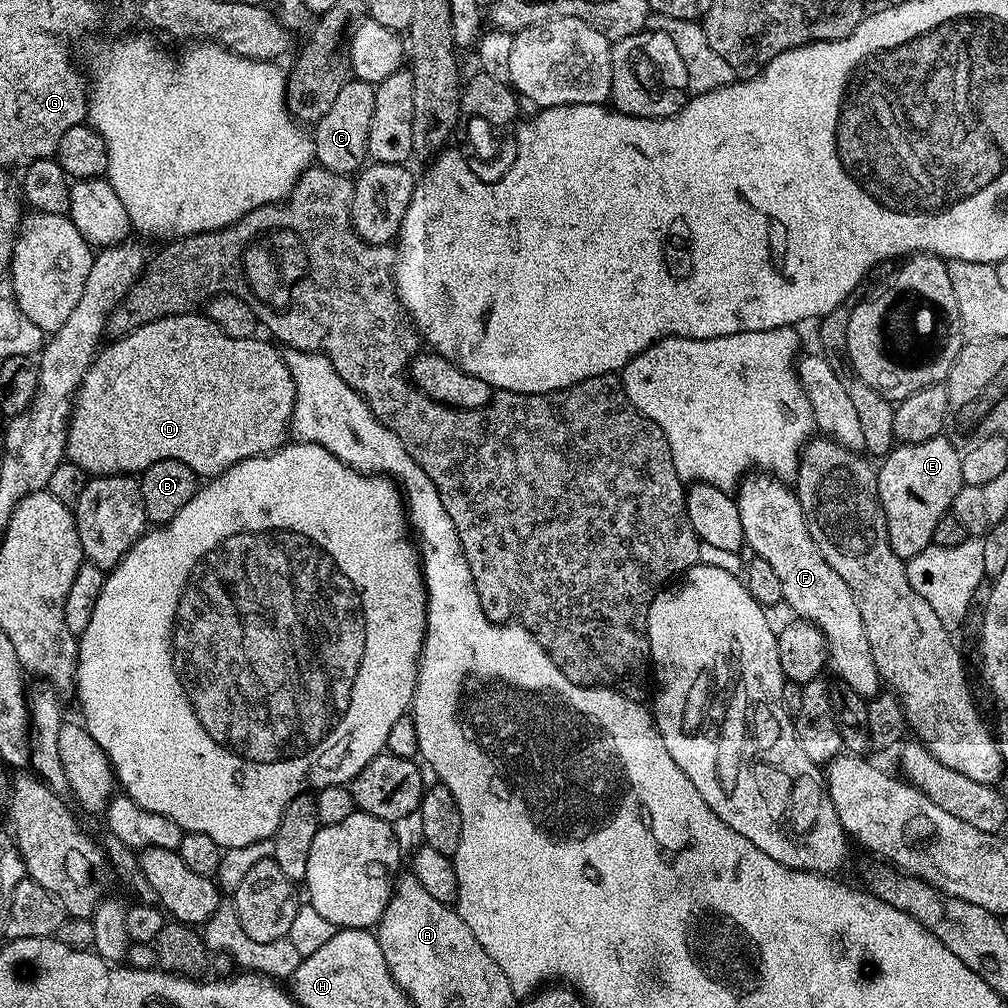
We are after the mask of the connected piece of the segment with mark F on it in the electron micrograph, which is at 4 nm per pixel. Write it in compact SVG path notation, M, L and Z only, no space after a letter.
M761 471L741 479L734 499L742 518L744 543L756 551L759 559L770 562L774 574L778 574L783 603L789 604L799 619L820 627L828 643L831 667L836 667L837 674L848 683L847 687L860 697L871 698L881 691L882 681L870 654L870 642L866 640L862 614L858 614L858 602L854 602L850 586L842 582L842 574L835 572L834 566L822 558L814 538L810 538L799 498L789 485L787 488L784 484L787 483L783 479Z

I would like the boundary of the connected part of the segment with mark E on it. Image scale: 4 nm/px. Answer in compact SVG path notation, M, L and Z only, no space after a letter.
M943 435L917 444L900 444L883 457L881 464L884 465L879 465L876 474L878 498L886 514L886 530L890 534L890 546L900 560L906 562L914 558L914 554L922 554L922 550L926 550L932 543L934 526L938 526L942 517L949 515L954 498L965 485L960 457L961 453Z

